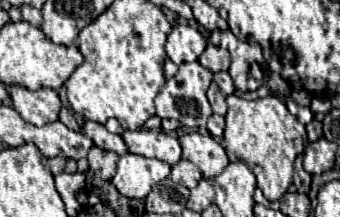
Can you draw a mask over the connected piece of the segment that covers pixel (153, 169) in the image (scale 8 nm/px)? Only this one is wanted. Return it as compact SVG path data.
M126 154L118 160L112 184L126 198L146 198L150 188L170 174L170 166L156 158Z

